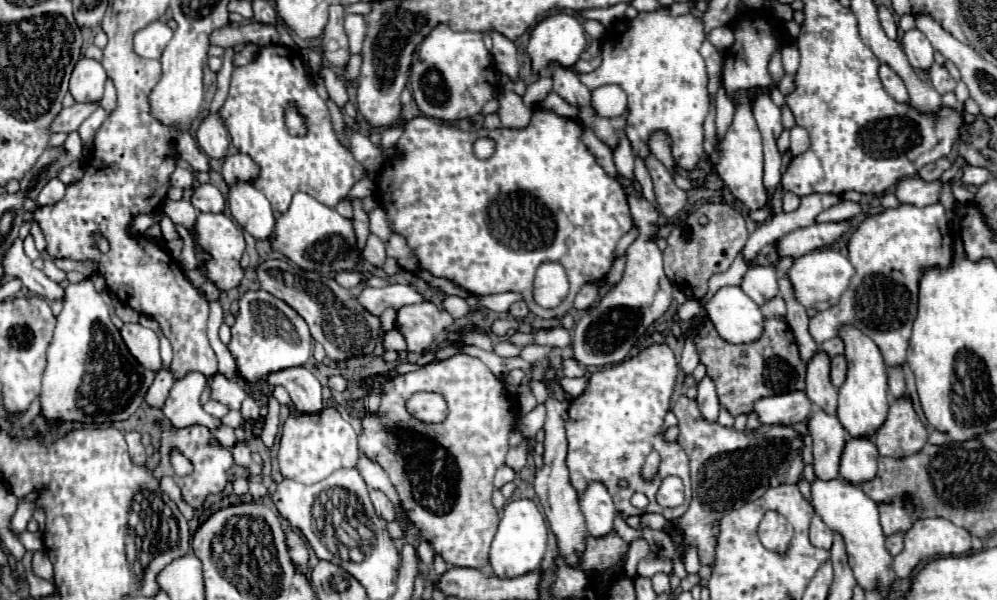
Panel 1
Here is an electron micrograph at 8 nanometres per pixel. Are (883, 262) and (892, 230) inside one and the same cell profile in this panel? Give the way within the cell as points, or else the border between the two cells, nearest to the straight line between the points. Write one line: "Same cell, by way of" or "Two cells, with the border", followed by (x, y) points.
Same cell, by way of (874, 245)

